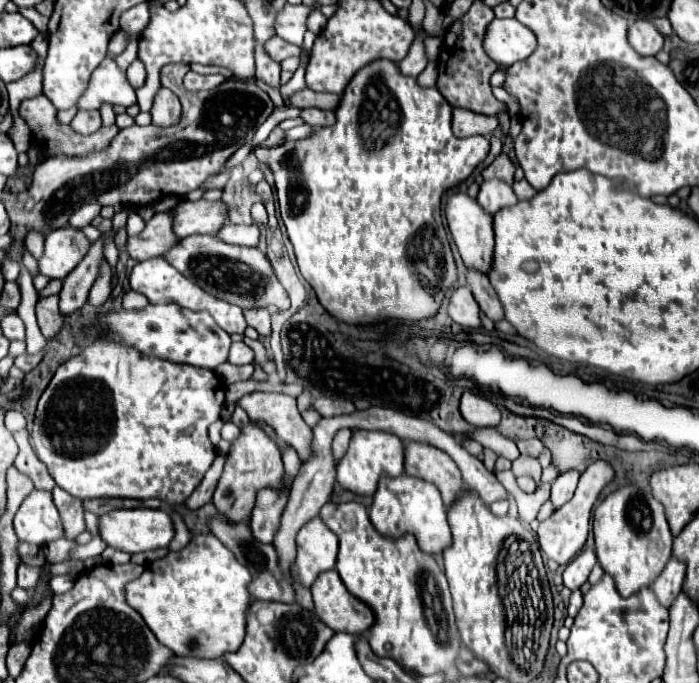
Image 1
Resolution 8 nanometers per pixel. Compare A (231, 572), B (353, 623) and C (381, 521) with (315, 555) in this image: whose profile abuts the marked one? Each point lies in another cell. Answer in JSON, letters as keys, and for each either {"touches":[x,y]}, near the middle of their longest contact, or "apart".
{"A":"apart","B":{"touches":[318,575]},"C":"apart"}

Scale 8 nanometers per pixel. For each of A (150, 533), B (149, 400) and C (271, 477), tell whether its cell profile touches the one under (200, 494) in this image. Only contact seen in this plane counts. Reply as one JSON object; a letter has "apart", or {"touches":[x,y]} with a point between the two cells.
{"A":"apart","B":{"touches":[201,480]},"C":{"touches":[219,478]}}

